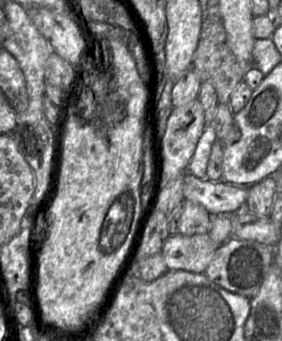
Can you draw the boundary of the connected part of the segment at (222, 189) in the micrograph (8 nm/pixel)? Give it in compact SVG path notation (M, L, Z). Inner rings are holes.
M186 172L183 175L183 196L185 200L203 206L211 216L233 215L245 208L248 187L223 180L199 179Z

